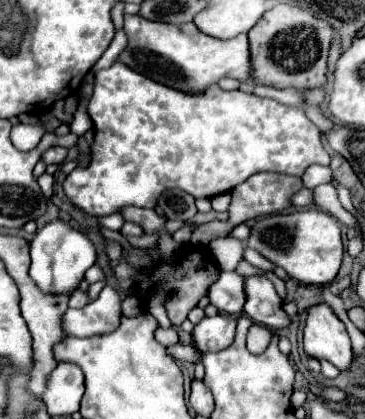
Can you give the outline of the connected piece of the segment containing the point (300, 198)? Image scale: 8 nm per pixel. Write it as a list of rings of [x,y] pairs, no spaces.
[[[303,188],[303,190],[299,190],[297,194],[293,194],[293,198],[291,198],[291,206],[295,206],[295,208],[305,208],[305,206],[313,206],[313,192],[311,190],[307,190],[307,188]]]

